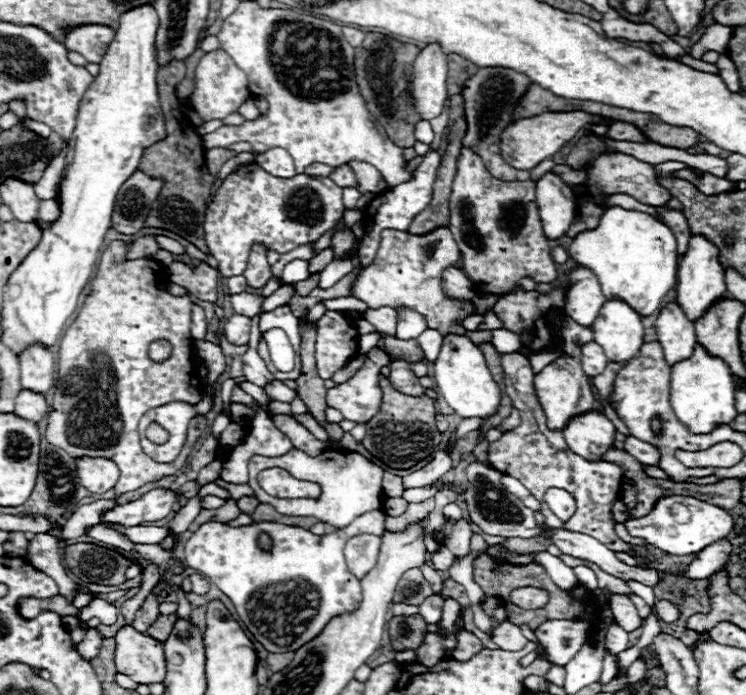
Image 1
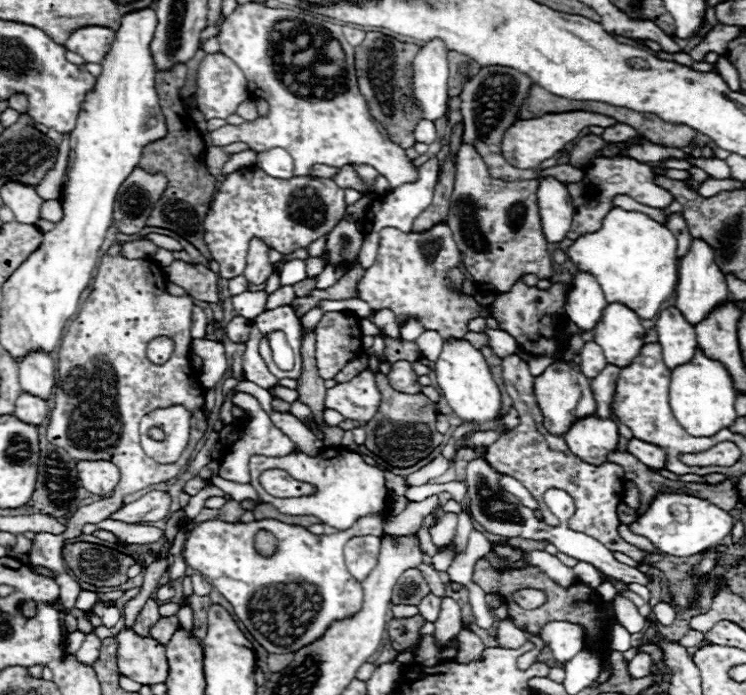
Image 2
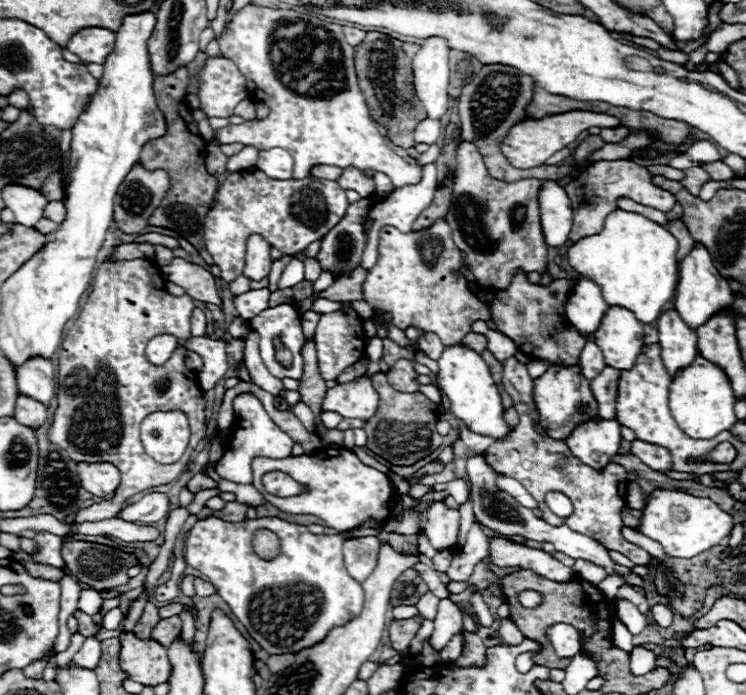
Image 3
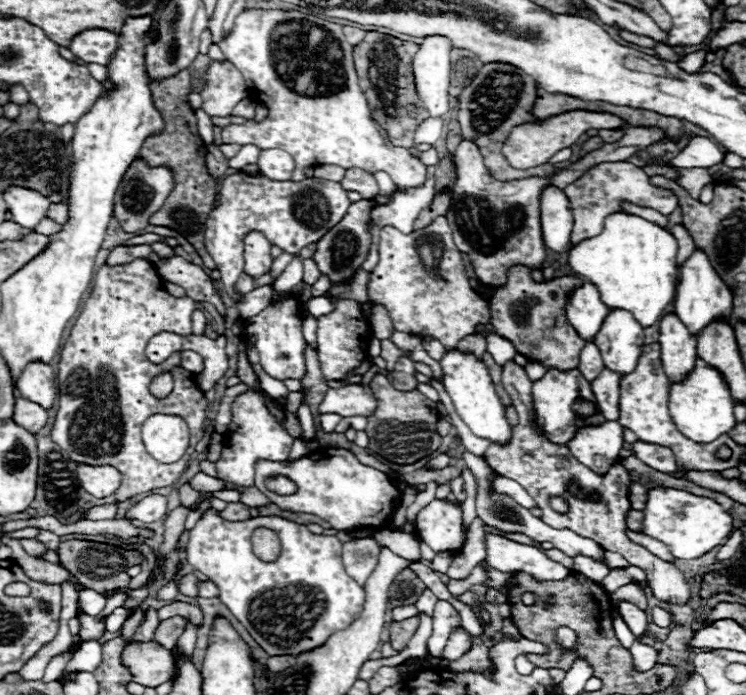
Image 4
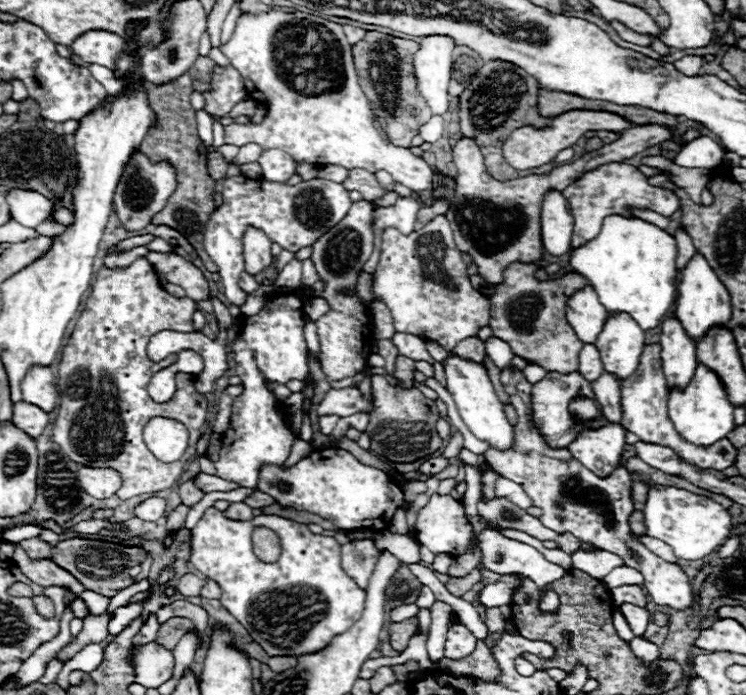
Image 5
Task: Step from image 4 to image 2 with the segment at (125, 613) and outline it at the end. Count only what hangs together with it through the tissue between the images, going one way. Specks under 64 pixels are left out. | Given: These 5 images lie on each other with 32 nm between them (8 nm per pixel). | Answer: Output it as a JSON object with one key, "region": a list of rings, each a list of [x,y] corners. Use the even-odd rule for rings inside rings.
{"region":[[[98,600],[94,606],[92,606],[92,610],[90,612],[86,612],[88,616],[98,616],[100,620],[102,620],[102,624],[104,626],[114,626],[116,622],[118,622],[118,618],[120,618],[120,612],[118,612],[118,608],[116,606],[106,606],[106,602],[102,602],[102,600]]]}

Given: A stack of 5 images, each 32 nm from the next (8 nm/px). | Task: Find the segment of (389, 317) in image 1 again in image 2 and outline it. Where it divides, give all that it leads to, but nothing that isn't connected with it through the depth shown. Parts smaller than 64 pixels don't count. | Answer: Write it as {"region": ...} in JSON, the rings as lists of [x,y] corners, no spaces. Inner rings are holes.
{"region":[[[384,308],[384,310],[372,310],[368,320],[378,326],[378,330],[382,330],[386,336],[390,338],[396,338],[400,340],[400,332],[398,332],[398,324],[396,324],[396,316],[390,308]]]}

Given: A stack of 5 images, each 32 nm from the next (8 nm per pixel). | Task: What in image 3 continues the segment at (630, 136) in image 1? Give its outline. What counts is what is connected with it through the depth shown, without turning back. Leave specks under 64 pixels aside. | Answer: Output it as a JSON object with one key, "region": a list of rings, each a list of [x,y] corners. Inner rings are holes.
{"region":[[[626,126],[604,128],[604,130],[600,132],[600,136],[602,136],[604,142],[620,142],[620,140],[624,140],[628,134],[630,134],[630,128],[626,128]]]}

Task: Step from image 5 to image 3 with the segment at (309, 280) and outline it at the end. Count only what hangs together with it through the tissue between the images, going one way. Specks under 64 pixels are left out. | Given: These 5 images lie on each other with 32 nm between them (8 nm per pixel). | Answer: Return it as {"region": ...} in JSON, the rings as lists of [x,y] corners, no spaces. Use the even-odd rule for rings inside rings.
{"region":[[[306,258],[304,260],[304,266],[306,266],[306,280],[312,280],[314,282],[320,276],[320,272],[322,272],[320,262],[316,258]]]}

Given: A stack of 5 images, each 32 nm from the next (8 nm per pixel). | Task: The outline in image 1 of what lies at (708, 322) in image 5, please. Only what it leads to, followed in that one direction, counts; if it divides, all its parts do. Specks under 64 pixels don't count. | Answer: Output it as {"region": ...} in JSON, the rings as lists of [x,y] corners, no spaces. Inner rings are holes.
{"region":[[[692,234],[688,242],[688,250],[680,256],[676,292],[678,292],[676,302],[682,306],[682,310],[686,310],[686,316],[690,320],[698,320],[714,300],[726,296],[724,268],[718,260],[718,248],[702,234]]]}

